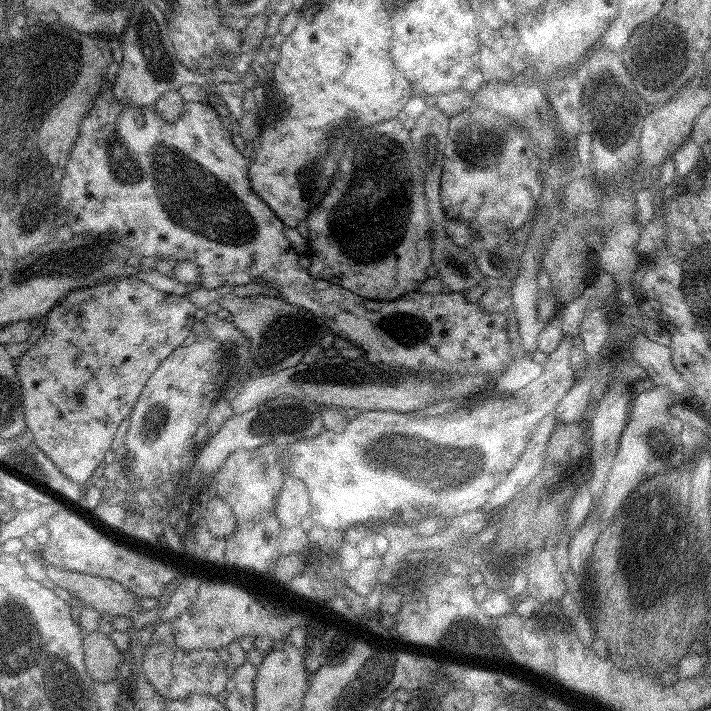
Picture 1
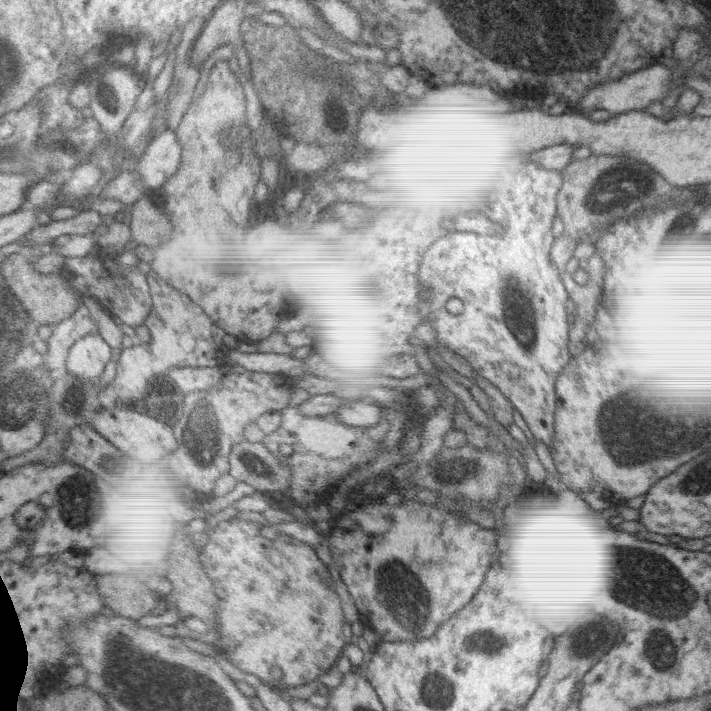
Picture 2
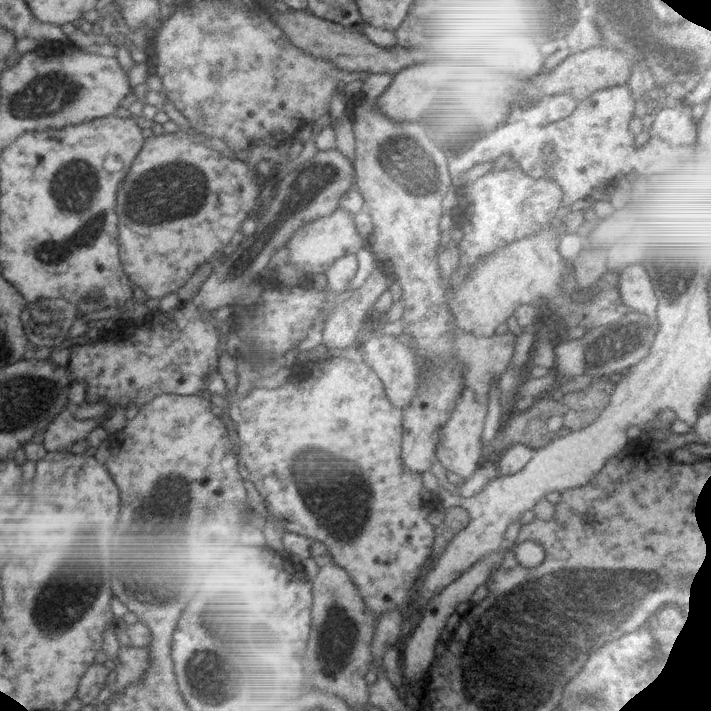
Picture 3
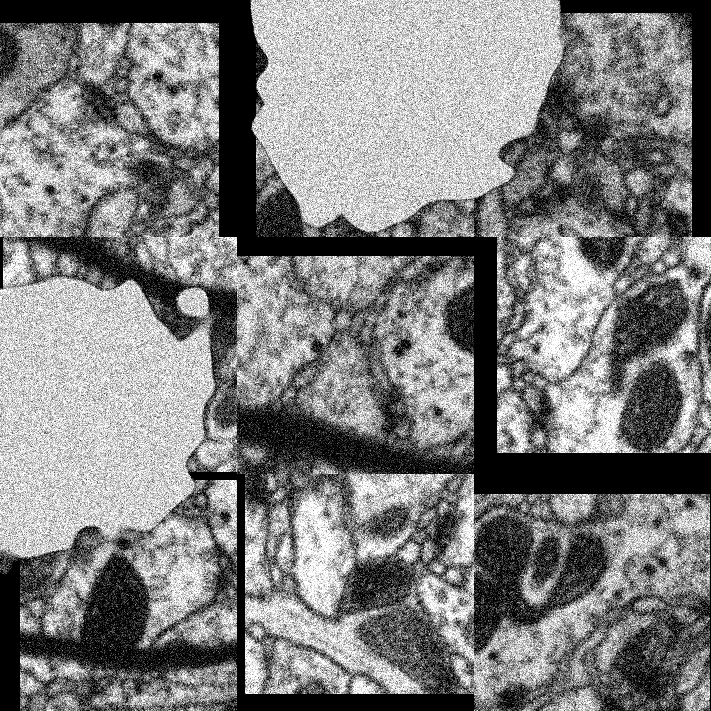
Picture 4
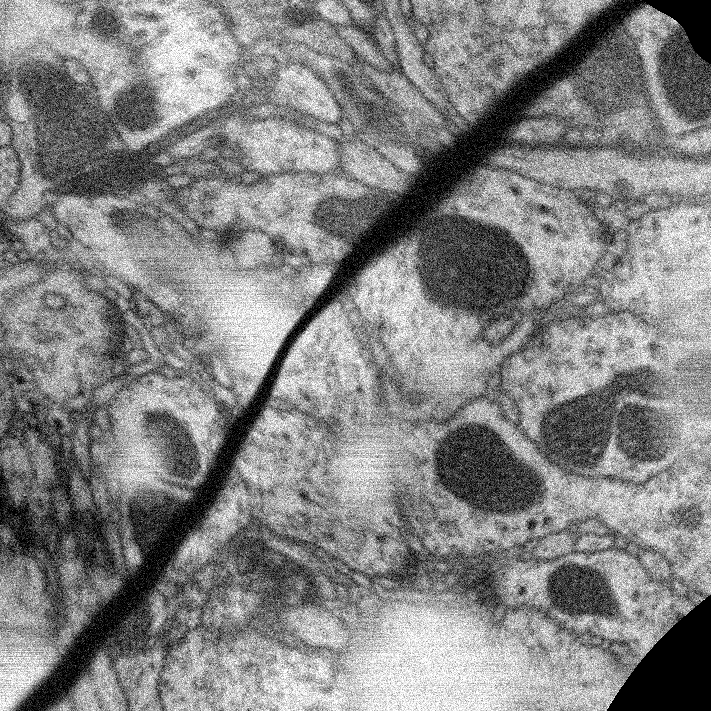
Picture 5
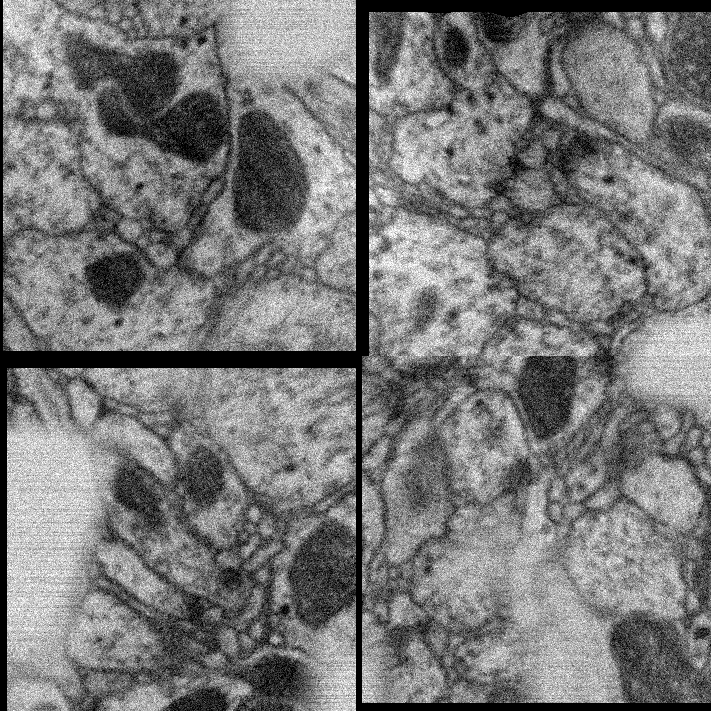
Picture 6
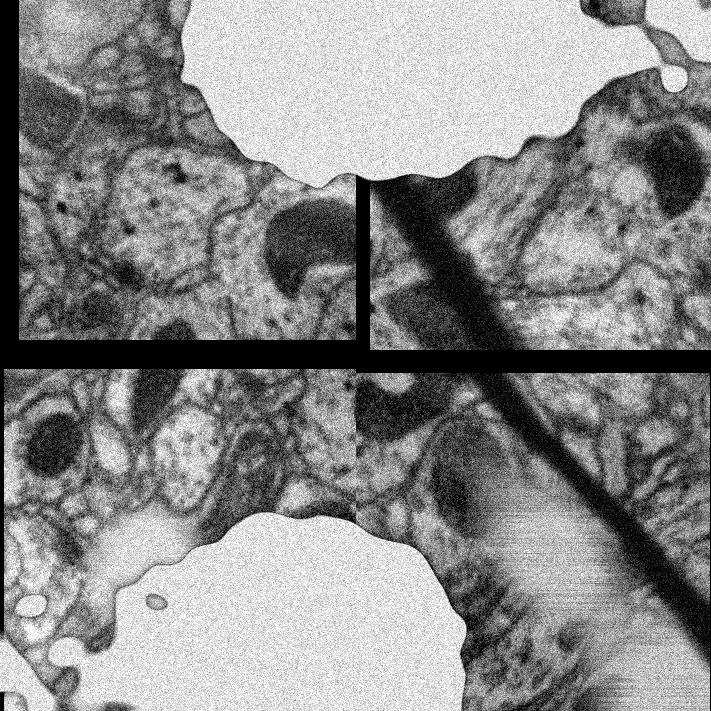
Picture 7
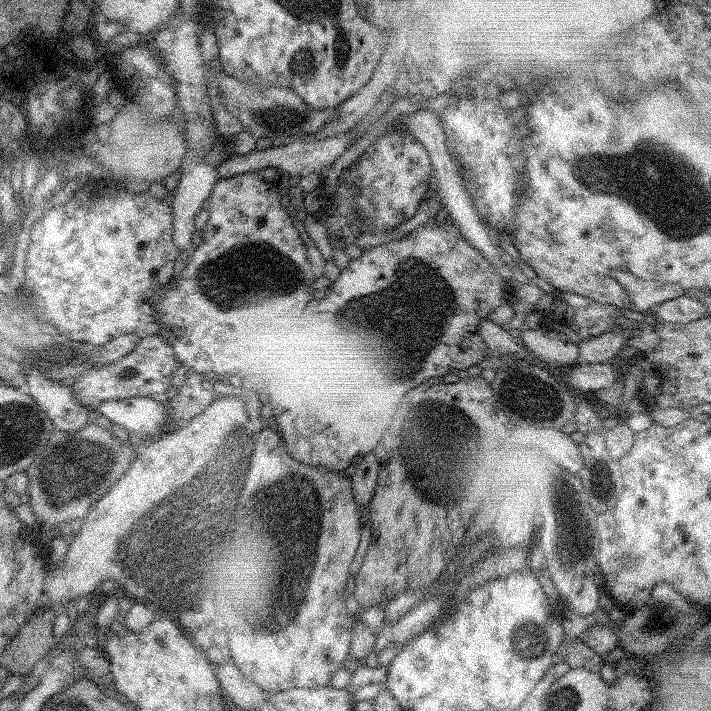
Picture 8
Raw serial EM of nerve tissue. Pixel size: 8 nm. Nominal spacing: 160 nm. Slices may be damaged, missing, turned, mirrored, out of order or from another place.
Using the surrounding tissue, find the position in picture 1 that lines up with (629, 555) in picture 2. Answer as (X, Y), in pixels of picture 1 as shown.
(235, 215)

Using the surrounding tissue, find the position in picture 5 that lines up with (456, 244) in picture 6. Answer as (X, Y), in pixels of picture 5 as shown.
(355, 560)

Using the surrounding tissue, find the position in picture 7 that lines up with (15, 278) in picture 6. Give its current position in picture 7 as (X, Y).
(647, 335)

